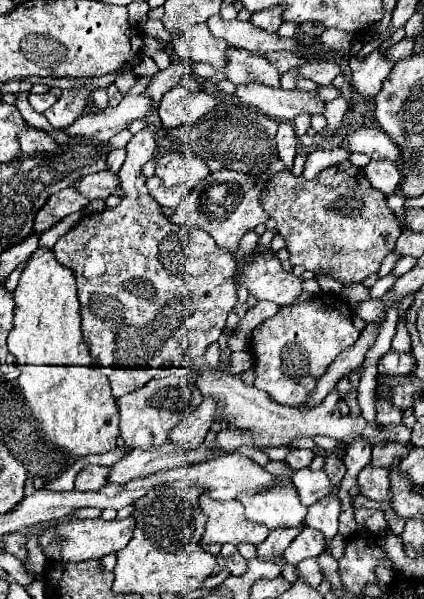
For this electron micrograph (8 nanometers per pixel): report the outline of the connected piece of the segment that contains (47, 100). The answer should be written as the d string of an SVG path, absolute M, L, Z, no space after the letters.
M30 93L28 101L30 101L30 105L32 105L32 109L34 109L34 111L44 113L48 107L52 107L52 105L54 105L56 97L54 97L52 93L44 93L44 95L34 95L34 93Z

